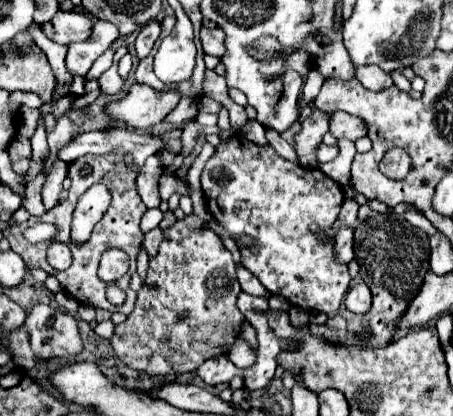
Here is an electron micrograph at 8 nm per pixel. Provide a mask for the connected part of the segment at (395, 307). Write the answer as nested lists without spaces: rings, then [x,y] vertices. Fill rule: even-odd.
[[[371,212],[365,222],[357,222],[355,228],[355,260],[359,262],[359,276],[369,284],[373,292],[373,306],[365,314],[335,314],[323,326],[311,324],[311,334],[317,338],[327,338],[331,342],[355,342],[357,332],[371,328],[365,344],[385,346],[395,336],[391,324],[407,310],[407,304],[419,292],[425,274],[429,272],[429,236],[413,228],[403,216]]]

